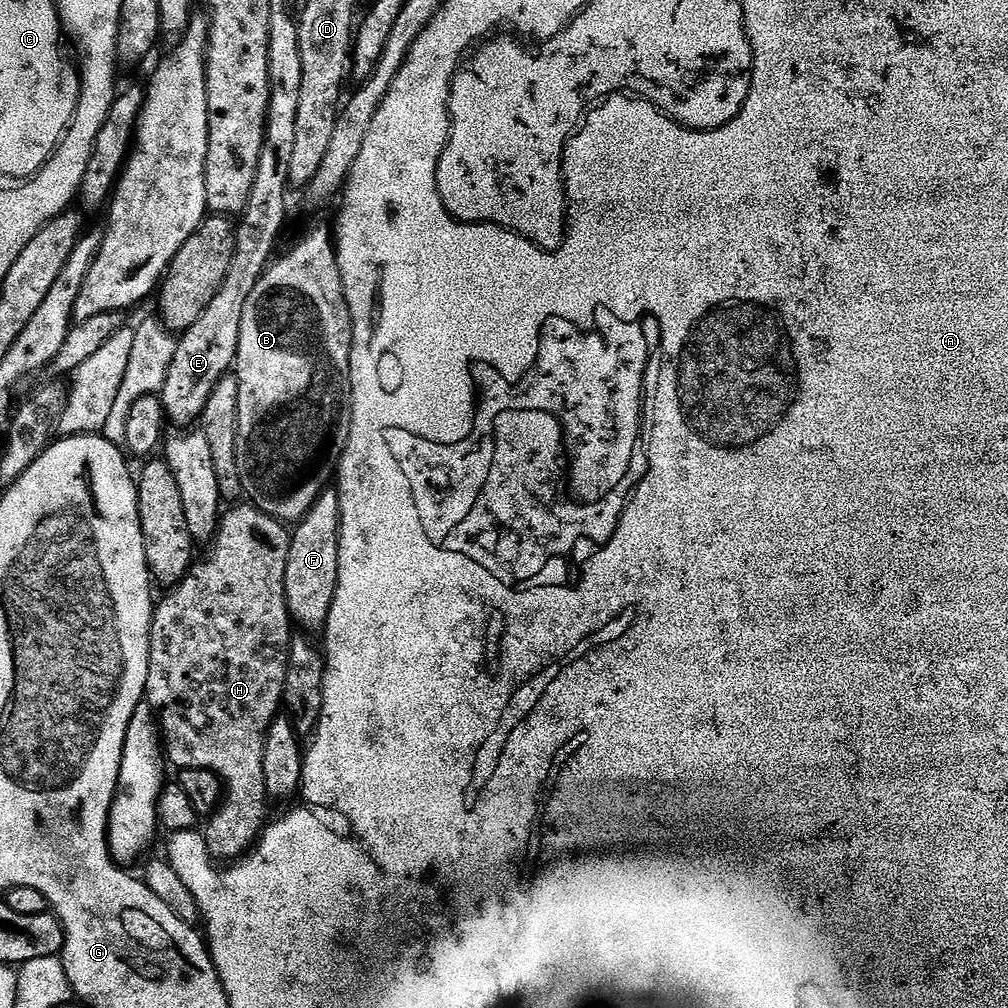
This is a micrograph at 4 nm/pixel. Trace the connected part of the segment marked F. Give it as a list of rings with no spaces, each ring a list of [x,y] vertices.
[[[328,490],[321,491],[320,495],[316,497],[311,508],[295,525],[294,531],[290,536],[290,543],[288,546],[288,561],[286,562],[286,574],[284,578],[284,599],[288,602],[288,611],[293,617],[296,616],[304,624],[320,624],[323,625],[328,618],[328,611],[332,608],[332,598],[336,595],[336,579],[340,576],[340,498],[335,491],[328,492]]]

